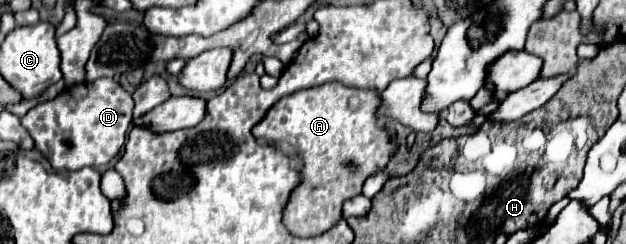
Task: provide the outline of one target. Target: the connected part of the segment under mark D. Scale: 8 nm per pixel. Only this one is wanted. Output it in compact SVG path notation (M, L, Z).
M101 77L93 83L81 83L65 89L55 99L35 105L27 111L25 117L21 117L21 125L29 131L29 135L35 141L35 149L43 153L43 157L51 163L53 169L67 169L77 171L81 167L101 167L107 165L123 147L125 135L129 133L129 125L133 119L133 97L127 93L119 81Z

